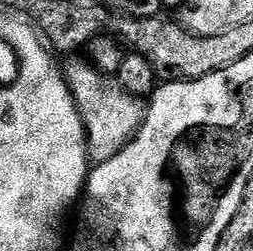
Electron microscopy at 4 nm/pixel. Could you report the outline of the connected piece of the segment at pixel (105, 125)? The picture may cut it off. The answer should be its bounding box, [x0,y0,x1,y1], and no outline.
[63,53,143,164]

